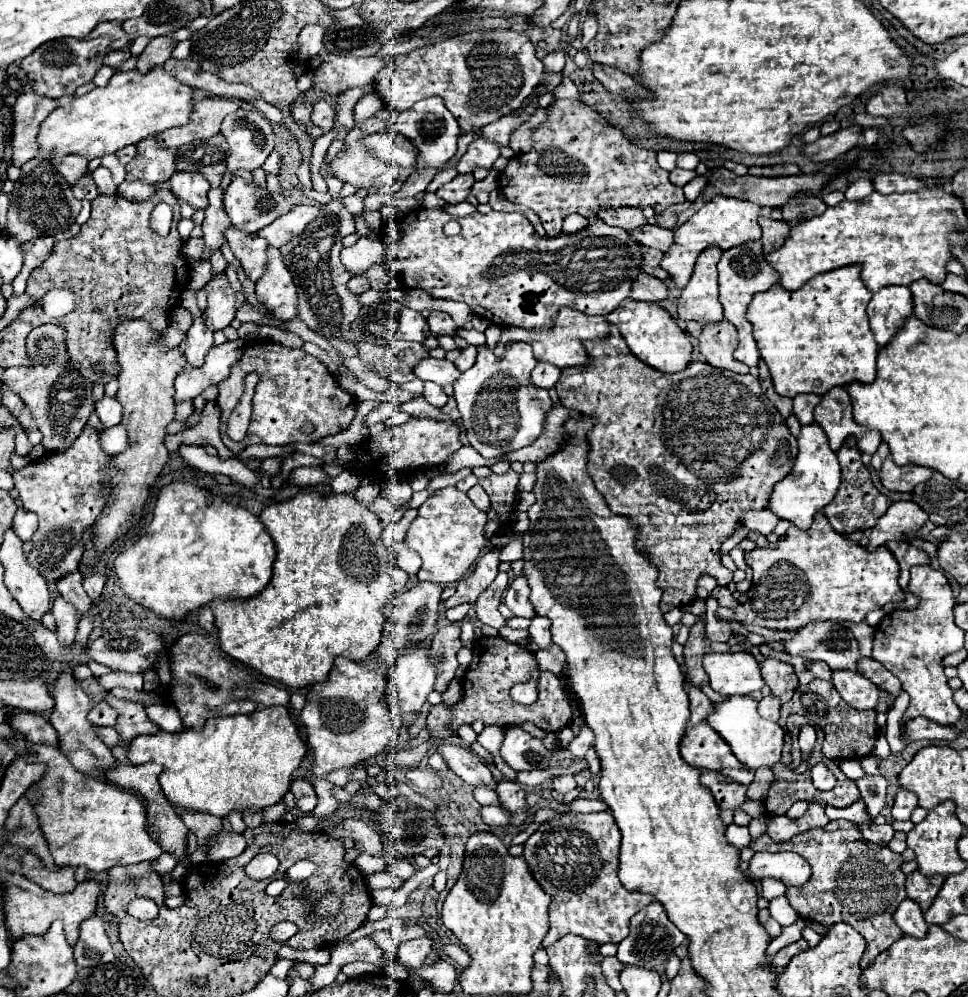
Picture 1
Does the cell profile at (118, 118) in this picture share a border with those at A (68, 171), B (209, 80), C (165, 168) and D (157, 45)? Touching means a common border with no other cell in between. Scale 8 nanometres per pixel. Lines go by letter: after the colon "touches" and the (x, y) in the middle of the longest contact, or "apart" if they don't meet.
A: touches (71, 154)
B: touches (177, 79)
C: touches (145, 139)
D: touches (149, 71)

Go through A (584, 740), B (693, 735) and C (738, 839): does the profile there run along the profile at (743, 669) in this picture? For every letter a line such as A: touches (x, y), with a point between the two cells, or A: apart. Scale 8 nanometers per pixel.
A: apart
B: apart
C: apart

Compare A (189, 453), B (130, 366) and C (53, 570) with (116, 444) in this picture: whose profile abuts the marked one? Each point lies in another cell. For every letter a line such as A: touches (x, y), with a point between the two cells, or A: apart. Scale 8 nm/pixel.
A: apart
B: touches (127, 440)
C: touches (100, 447)

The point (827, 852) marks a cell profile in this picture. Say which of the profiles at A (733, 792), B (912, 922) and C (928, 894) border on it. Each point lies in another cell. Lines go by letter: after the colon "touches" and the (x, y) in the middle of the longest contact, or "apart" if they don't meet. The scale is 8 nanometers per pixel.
A: apart
B: touches (895, 919)
C: touches (905, 886)

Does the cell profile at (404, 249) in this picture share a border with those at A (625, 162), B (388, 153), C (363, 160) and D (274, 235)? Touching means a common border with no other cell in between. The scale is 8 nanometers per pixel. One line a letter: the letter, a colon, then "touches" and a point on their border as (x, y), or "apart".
A: touches (553, 236)
B: apart
C: apart
D: apart

